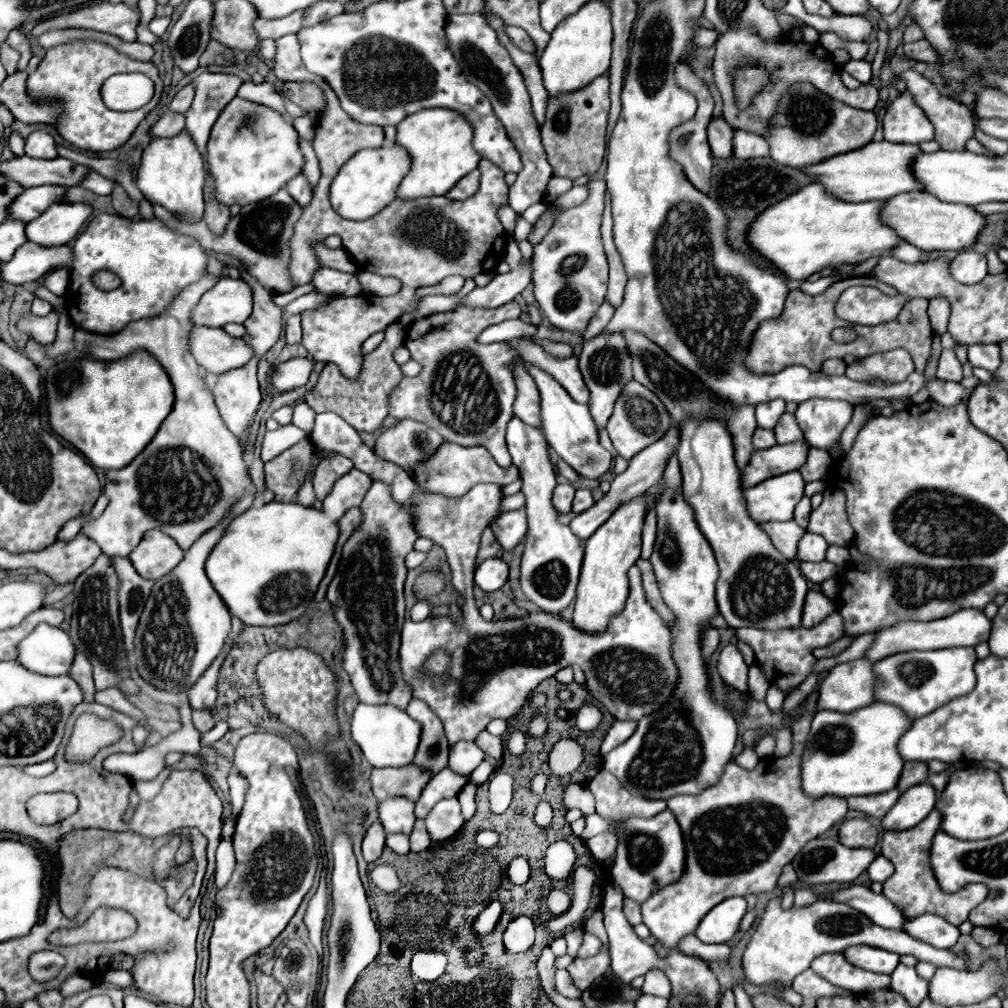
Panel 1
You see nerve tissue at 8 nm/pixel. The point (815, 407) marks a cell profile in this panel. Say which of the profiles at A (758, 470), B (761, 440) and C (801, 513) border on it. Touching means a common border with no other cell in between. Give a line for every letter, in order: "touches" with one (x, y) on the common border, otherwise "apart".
A: touches (807, 441)
B: apart
C: apart

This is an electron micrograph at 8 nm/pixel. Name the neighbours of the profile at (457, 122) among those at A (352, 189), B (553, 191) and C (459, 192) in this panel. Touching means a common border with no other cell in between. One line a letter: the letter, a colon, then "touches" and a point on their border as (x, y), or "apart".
A: touches (410, 164)
B: apart
C: touches (459, 180)

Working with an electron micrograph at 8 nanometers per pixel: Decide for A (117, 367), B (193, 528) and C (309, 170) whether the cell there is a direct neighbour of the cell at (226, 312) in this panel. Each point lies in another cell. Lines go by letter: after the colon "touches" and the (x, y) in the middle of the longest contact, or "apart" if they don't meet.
A: apart
B: touches (199, 301)
C: apart

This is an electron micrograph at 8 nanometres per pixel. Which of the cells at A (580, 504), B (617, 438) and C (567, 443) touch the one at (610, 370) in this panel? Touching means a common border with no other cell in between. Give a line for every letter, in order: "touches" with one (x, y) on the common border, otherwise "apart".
A: apart
B: touches (615, 401)
C: touches (592, 418)

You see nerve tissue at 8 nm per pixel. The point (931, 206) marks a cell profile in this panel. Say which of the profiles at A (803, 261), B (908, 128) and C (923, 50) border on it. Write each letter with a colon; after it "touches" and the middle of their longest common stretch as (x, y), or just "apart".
A: touches (889, 225)
B: apart
C: apart

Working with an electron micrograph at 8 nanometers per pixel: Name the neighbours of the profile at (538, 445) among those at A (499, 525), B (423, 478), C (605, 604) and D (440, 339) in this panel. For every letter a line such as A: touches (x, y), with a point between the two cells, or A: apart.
A: touches (526, 520)
B: touches (517, 470)
C: touches (580, 569)
D: touches (506, 442)

